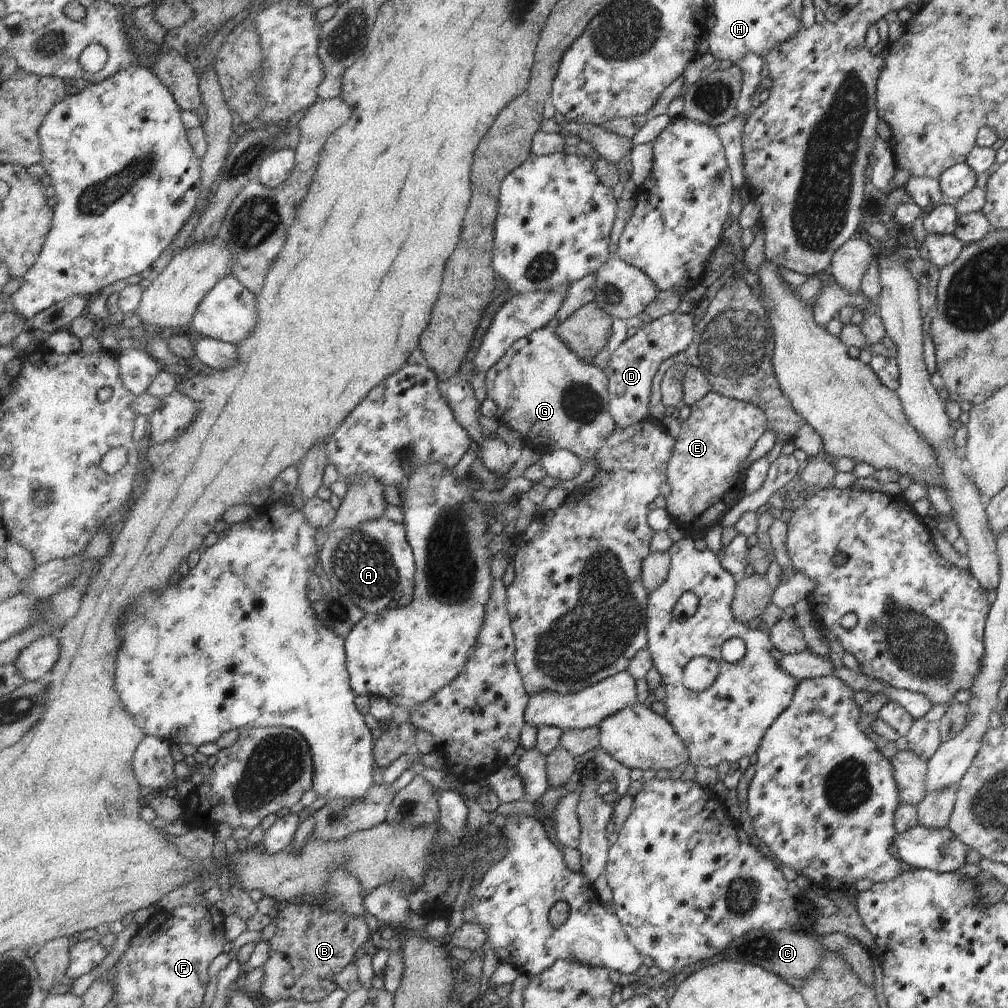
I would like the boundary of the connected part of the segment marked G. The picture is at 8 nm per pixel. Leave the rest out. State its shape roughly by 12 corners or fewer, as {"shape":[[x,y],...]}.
{"shape":[[551,328],[486,373],[497,421],[585,462],[617,426],[610,380]]}

